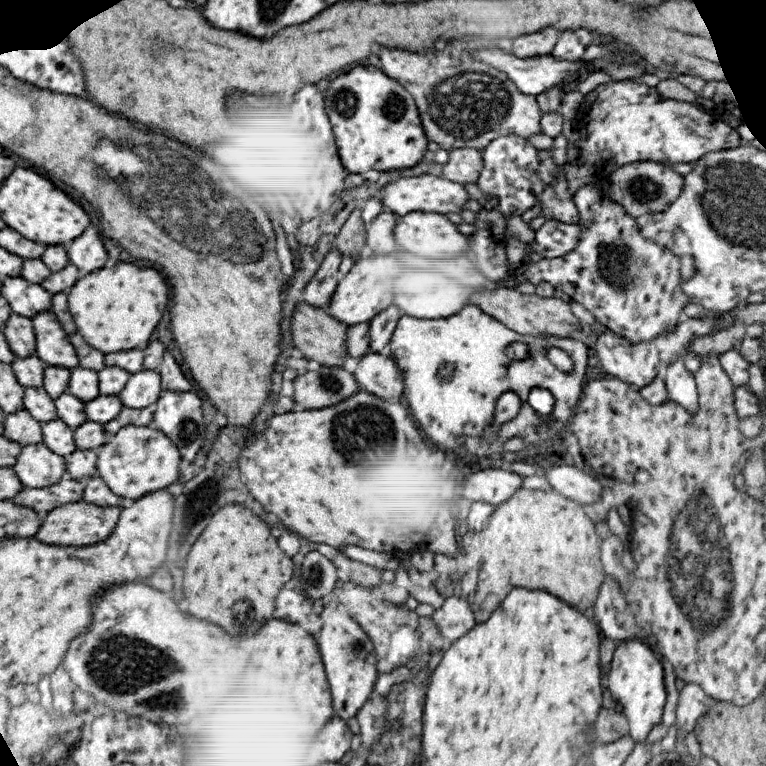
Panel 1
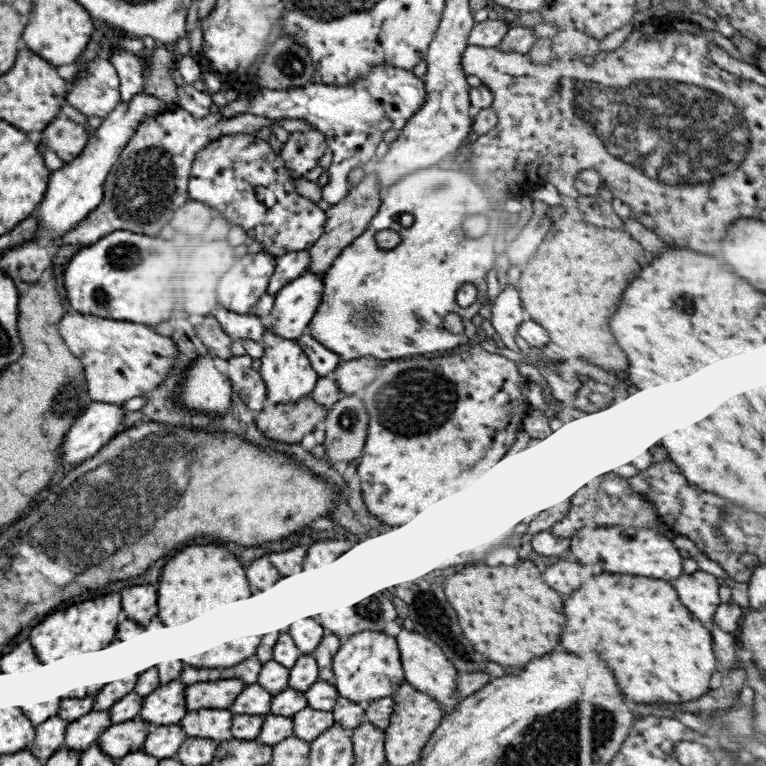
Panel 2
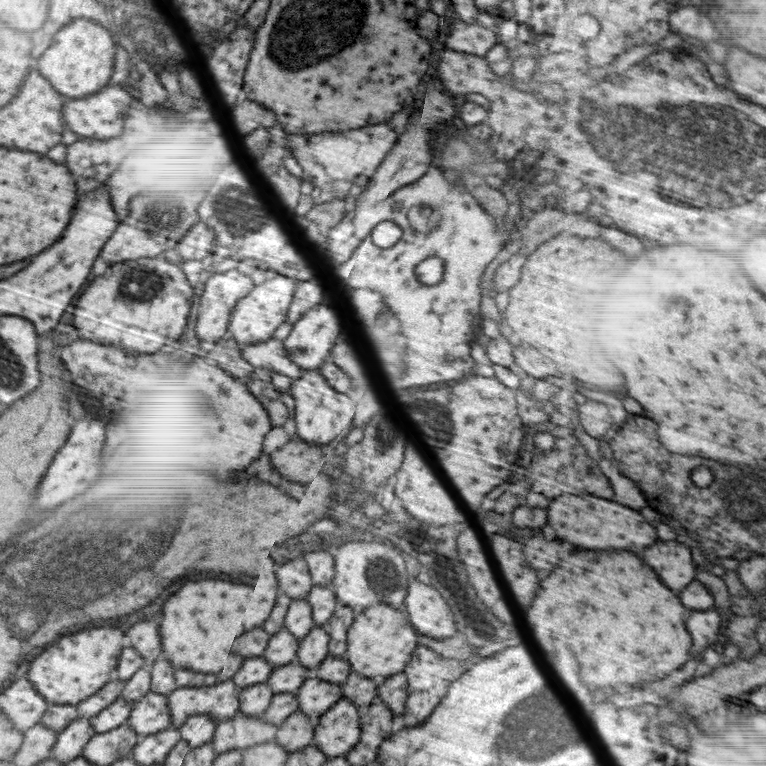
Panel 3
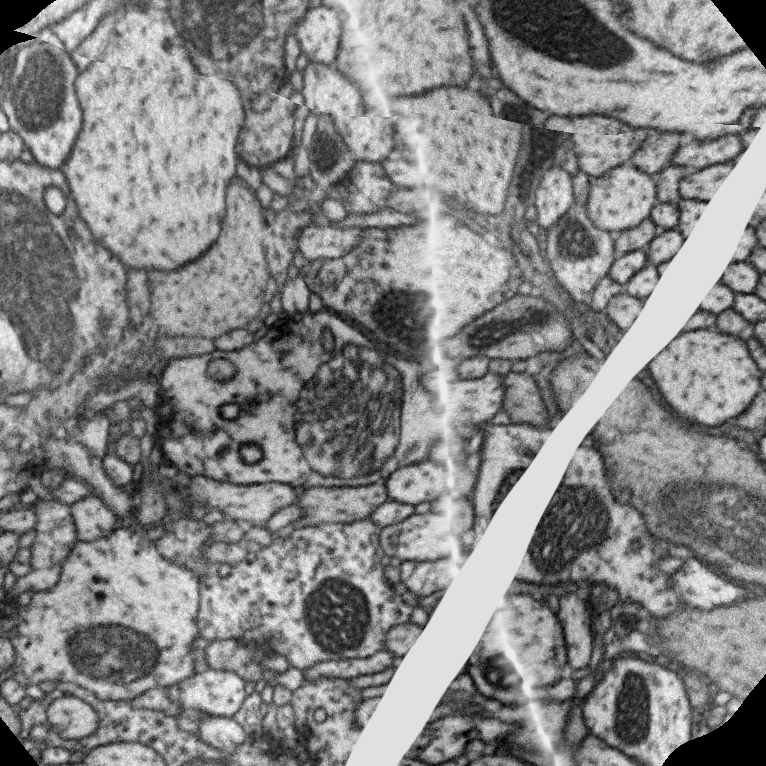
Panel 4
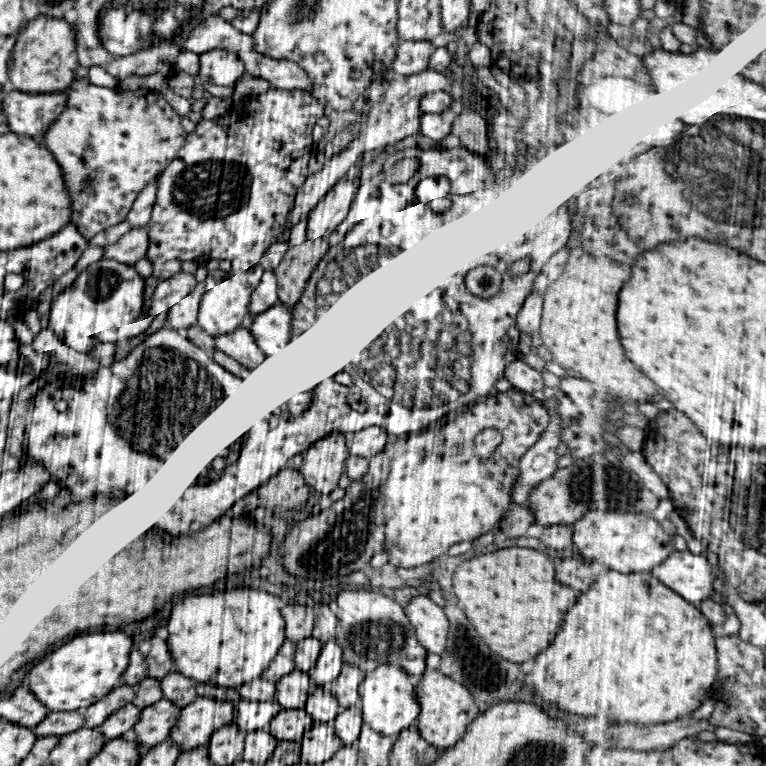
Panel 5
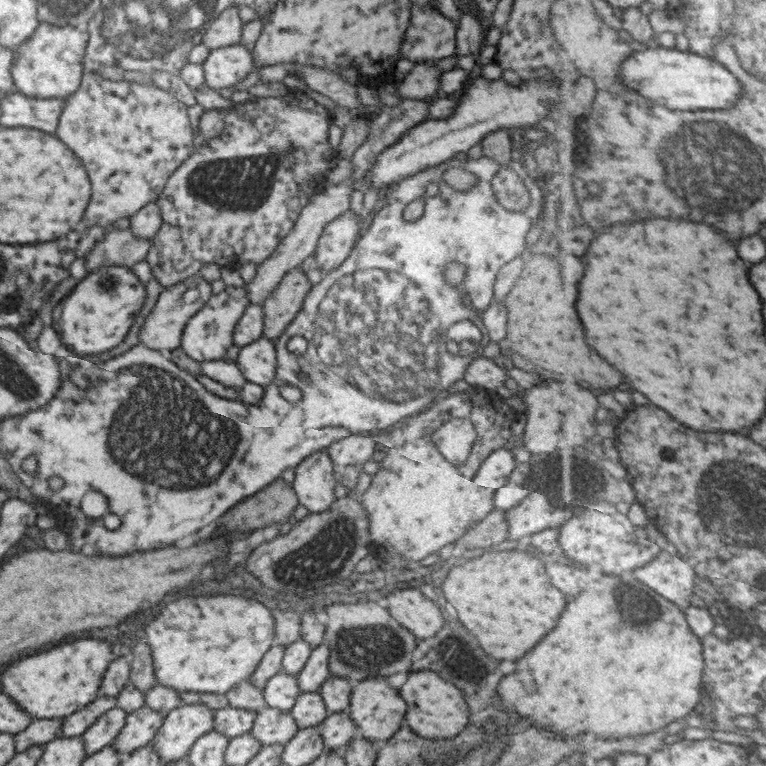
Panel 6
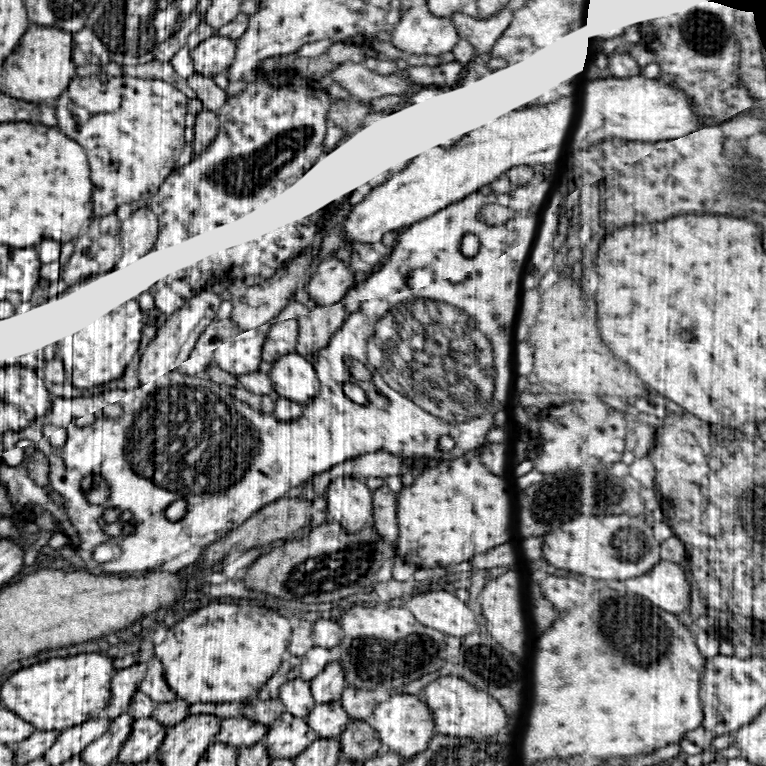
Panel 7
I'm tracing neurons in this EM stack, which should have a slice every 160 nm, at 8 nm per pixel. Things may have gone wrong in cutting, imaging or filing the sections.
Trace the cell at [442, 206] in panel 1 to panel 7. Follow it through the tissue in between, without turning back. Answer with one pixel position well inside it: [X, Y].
[162, 361]

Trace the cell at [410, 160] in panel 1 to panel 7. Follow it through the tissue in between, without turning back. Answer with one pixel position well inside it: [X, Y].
[100, 348]

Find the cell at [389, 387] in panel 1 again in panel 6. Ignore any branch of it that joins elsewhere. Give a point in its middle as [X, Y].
[358, 450]

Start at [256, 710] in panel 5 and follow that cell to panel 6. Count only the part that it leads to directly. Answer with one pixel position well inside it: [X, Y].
[230, 722]

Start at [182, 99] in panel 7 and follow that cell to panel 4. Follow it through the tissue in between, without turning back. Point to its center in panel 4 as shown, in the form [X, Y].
[338, 745]

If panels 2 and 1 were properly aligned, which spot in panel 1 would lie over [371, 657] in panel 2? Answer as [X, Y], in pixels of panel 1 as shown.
[136, 465]

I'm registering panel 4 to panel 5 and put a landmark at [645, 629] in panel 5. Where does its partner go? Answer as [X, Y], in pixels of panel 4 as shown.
[383, 18]

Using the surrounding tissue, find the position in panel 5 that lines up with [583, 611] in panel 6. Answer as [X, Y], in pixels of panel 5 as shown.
[593, 612]

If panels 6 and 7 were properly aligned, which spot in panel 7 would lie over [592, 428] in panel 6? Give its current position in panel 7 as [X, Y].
[614, 440]

